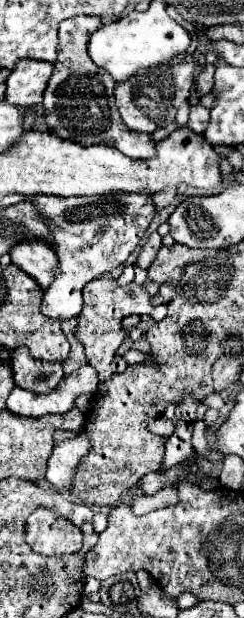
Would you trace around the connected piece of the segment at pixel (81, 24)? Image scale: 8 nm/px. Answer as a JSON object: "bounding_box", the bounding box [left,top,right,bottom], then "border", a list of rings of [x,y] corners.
{"bounding_box":[43,16,157,160],"border":[[[77,16],[61,22],[55,70],[43,94],[45,124],[51,134],[57,132],[59,138],[79,142],[85,148],[107,144],[107,146],[115,146],[119,152],[123,152],[133,160],[155,158],[157,142],[151,138],[151,134],[135,132],[125,126],[113,98],[115,80],[103,68],[95,66],[95,62],[91,62],[87,54],[87,38],[99,26],[101,26],[101,20],[95,16]]]}

